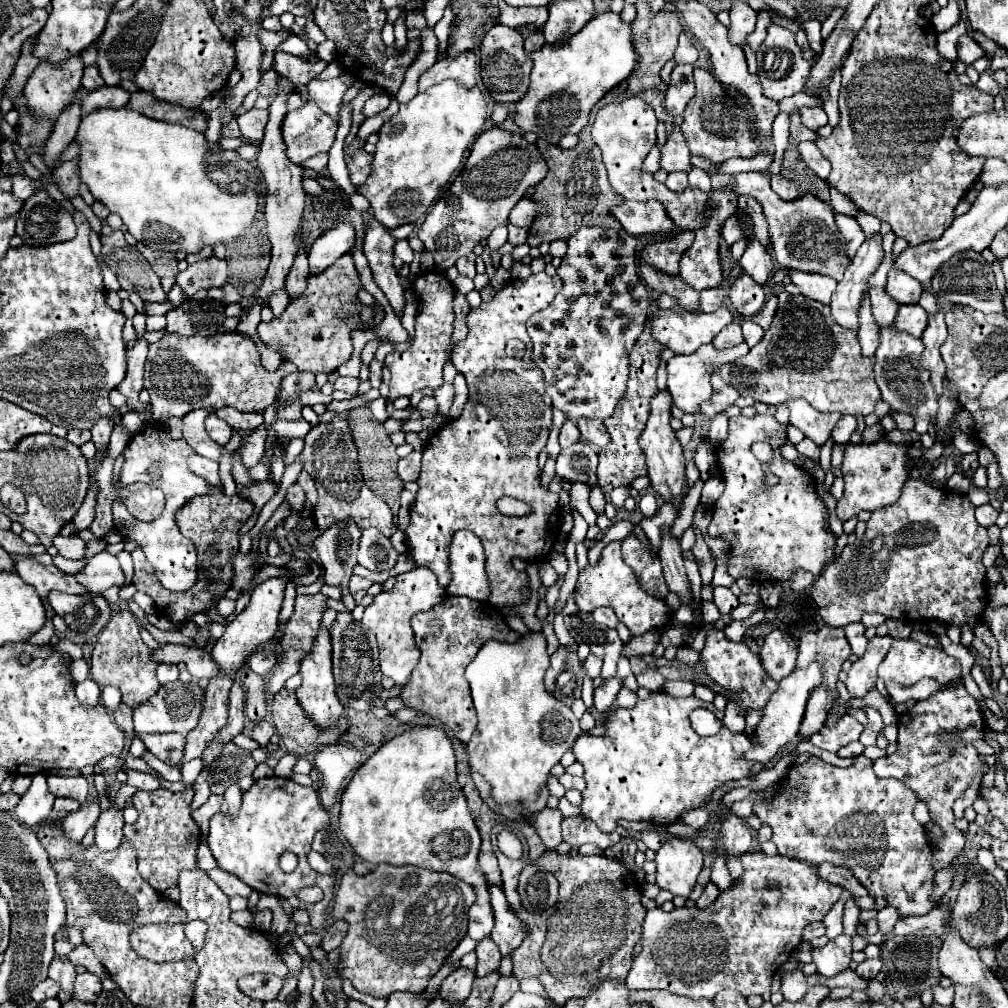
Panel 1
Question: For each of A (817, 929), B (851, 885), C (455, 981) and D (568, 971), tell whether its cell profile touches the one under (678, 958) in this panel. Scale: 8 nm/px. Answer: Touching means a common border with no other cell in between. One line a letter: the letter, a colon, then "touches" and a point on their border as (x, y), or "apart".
A: touches (809, 924)
B: touches (826, 879)
C: apart
D: touches (641, 925)

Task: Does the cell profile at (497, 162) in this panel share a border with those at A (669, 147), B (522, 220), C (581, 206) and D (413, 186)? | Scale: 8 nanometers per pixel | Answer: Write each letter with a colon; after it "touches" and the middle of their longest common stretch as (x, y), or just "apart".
A: apart
B: touches (513, 207)
C: touches (545, 162)
D: touches (466, 156)

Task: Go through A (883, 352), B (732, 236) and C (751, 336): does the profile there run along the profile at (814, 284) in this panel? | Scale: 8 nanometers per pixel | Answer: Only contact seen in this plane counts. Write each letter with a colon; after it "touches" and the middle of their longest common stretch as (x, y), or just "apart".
A: apart
B: apart
C: apart

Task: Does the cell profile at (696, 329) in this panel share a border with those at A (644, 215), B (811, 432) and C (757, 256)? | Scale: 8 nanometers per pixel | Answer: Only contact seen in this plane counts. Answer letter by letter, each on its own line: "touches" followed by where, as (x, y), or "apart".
A: apart
B: apart
C: apart

